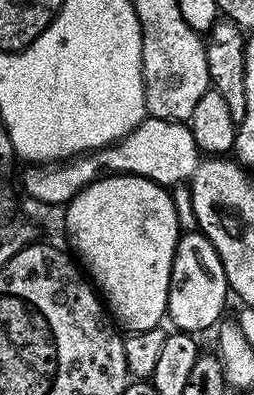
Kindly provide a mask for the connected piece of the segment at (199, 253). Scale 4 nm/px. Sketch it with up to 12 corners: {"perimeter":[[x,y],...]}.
{"perimeter":[[183,232],[167,318],[199,334],[221,320],[227,274],[210,239]]}

